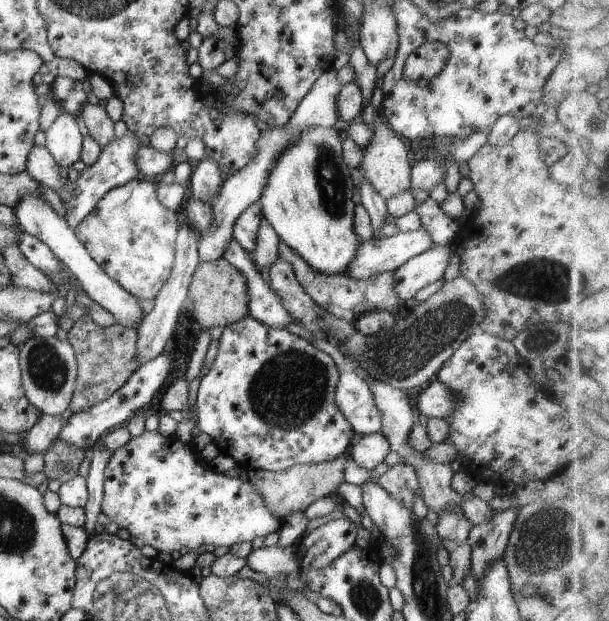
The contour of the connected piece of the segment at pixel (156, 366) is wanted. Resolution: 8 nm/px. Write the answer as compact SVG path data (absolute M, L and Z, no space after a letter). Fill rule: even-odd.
M162 353L146 364L139 366L125 382L125 385L119 388L112 396L100 401L92 408L72 413L68 422L63 424L62 430L59 432L59 440L85 451L92 448L108 431L124 425L132 415L154 402L158 390L165 388L164 382L168 378L171 362L171 355Z

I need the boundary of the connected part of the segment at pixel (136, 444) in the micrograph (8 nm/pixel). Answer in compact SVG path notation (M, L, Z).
M144 431L140 436L131 437L126 443L117 448L111 453L110 460L106 465L104 471L104 496L101 502L101 512L106 514L111 521L116 522L120 528L126 528L130 533L129 541L135 544L137 547L152 546L158 553L161 552L181 552L183 553L184 548L188 550L196 550L200 548L202 544L208 546L232 546L236 542L253 541L256 537L266 537L268 534L278 531L282 521L278 520L272 513L271 510L266 506L263 498L256 492L255 486L249 481L243 482L240 477L230 477L221 472L215 471L211 466L208 466L206 461L197 455L196 449L193 447L192 442L182 440L177 434L170 435L169 437L162 436L158 431Z

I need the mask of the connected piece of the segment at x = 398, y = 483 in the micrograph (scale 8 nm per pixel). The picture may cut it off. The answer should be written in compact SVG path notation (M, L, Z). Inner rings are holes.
M402 462L388 467L386 472L374 481L407 509L412 509L416 496L421 495L417 470L408 463Z

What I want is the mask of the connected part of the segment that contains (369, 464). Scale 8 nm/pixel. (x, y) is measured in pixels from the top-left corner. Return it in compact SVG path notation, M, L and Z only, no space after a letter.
M372 433L360 437L357 443L350 446L349 454L360 466L372 470L382 463L391 451L391 446L386 437L380 433Z

